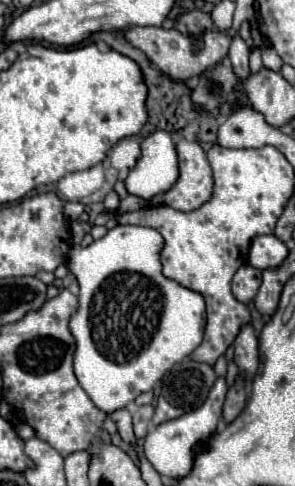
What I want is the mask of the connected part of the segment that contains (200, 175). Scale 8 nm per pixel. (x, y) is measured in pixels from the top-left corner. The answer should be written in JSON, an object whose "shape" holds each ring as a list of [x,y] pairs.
{"shape":[[[179,139],[175,147],[179,157],[179,179],[163,195],[163,203],[179,211],[193,211],[211,197],[211,167],[207,161],[207,153],[197,141],[189,143],[185,139]]]}

